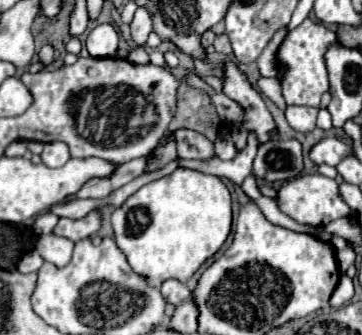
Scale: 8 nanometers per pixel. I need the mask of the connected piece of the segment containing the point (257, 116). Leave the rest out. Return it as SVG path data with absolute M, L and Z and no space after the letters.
M235 63L223 65L225 69L225 81L223 81L223 93L233 99L239 107L243 107L243 127L257 133L259 145L271 141L273 131L277 131L277 125L265 107L261 95L251 87L247 77L237 69Z

